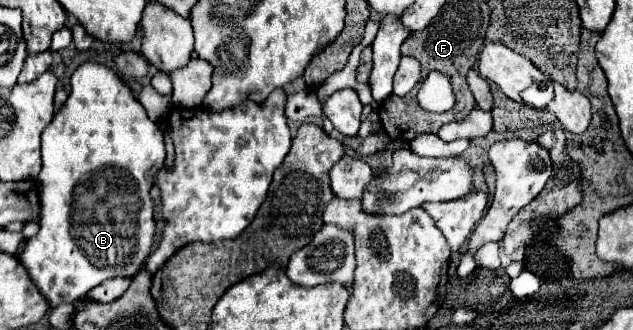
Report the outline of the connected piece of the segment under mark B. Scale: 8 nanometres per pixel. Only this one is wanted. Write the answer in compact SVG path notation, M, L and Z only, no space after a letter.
M84 63L70 79L70 95L62 111L42 133L42 171L36 179L40 197L40 231L26 241L20 261L50 307L74 303L92 287L114 277L134 277L152 251L156 239L154 201L150 189L156 171L164 167L166 147L162 131L148 119L130 87L106 65Z

